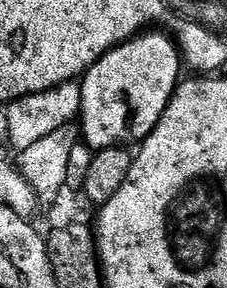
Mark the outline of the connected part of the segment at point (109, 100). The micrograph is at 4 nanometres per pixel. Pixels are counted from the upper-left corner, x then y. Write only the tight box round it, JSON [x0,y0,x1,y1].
[76,30,172,150]

